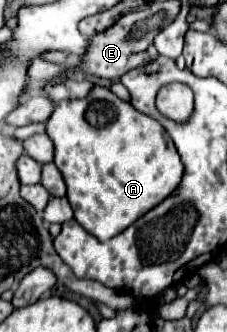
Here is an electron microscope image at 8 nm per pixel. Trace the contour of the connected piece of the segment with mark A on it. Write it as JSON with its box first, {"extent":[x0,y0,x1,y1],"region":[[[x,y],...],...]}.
{"extent":[47,86,183,242],"region":[[[97,86],[83,100],[59,102],[47,120],[47,134],[55,144],[55,164],[65,178],[67,198],[75,212],[75,220],[101,242],[121,234],[139,216],[155,208],[155,204],[161,204],[175,192],[183,178],[183,162],[165,128],[153,118],[137,112],[129,102],[119,100],[109,88]]]}

